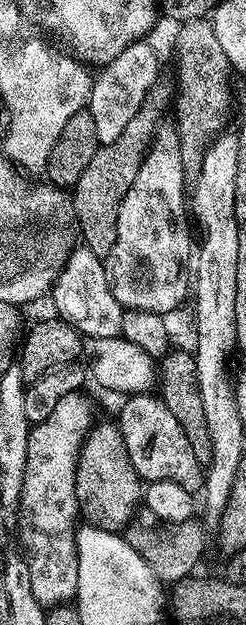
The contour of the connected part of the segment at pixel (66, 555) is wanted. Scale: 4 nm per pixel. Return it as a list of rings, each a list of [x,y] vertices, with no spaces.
[[[74,391],[62,397],[50,415],[35,424],[29,433],[25,481],[18,508],[20,543],[24,546],[22,554],[30,565],[30,585],[34,588],[34,597],[38,597],[45,609],[75,600],[78,589],[76,461],[84,437],[94,421],[83,395],[80,391]]]

